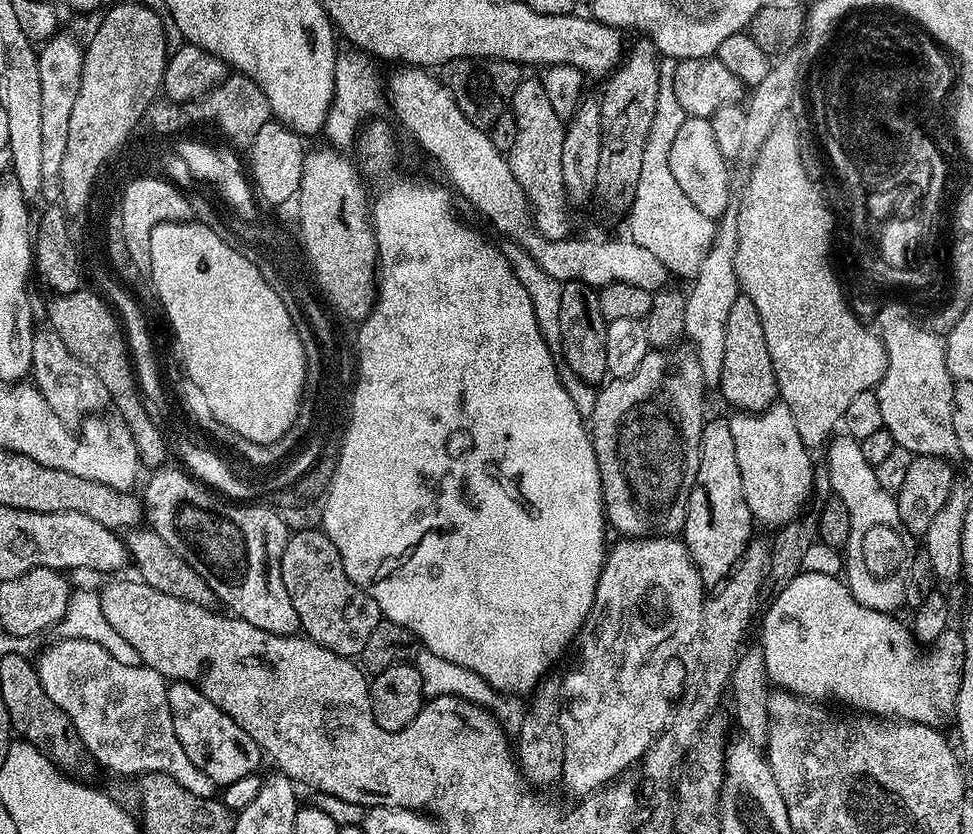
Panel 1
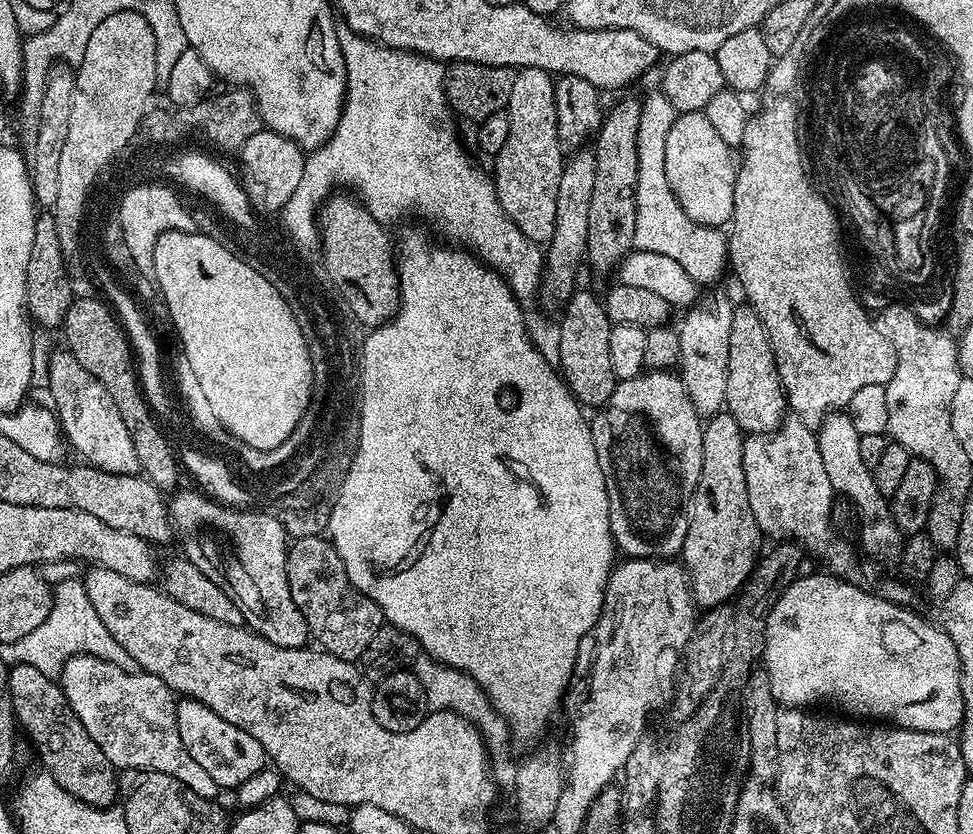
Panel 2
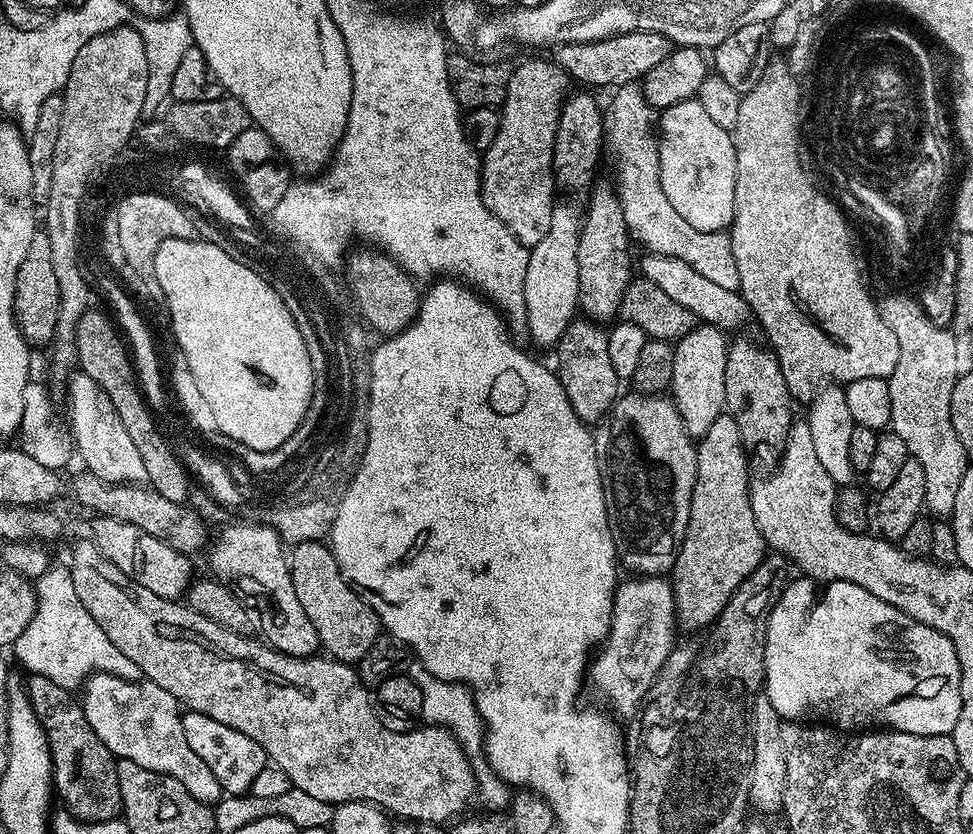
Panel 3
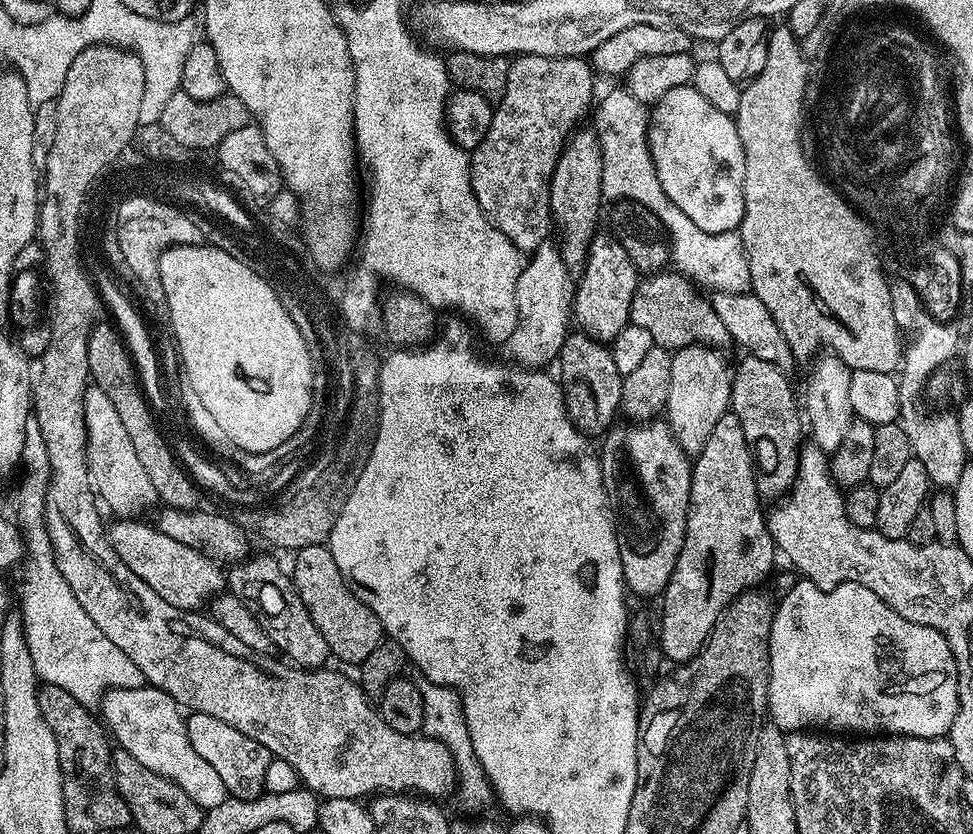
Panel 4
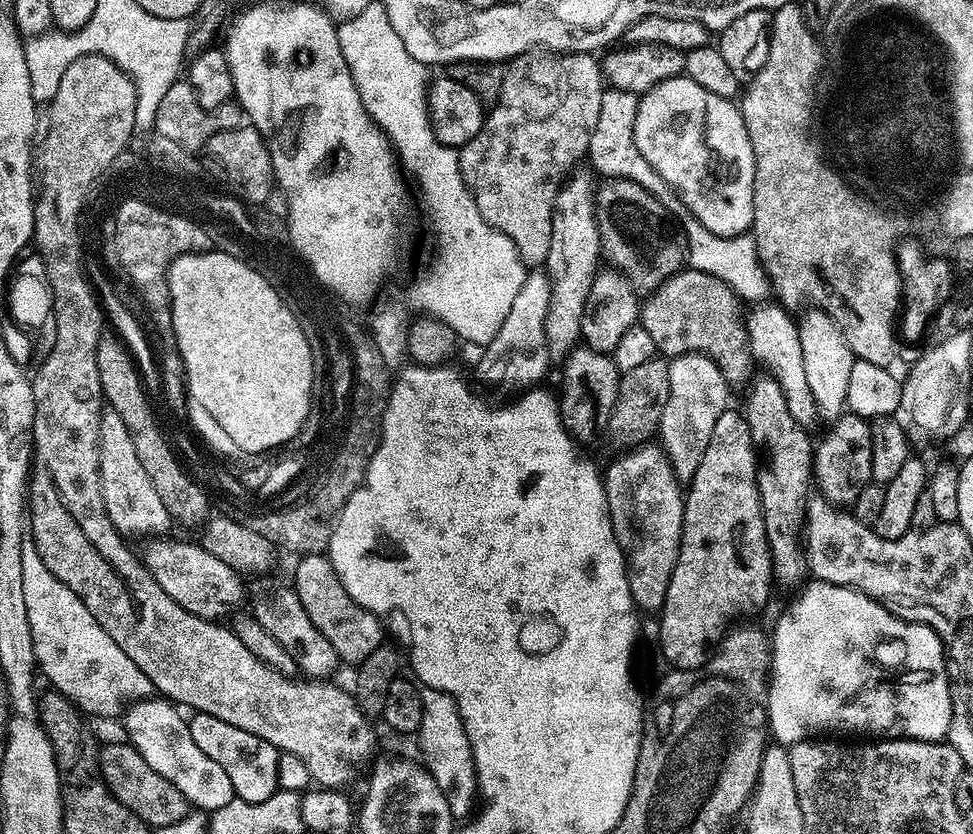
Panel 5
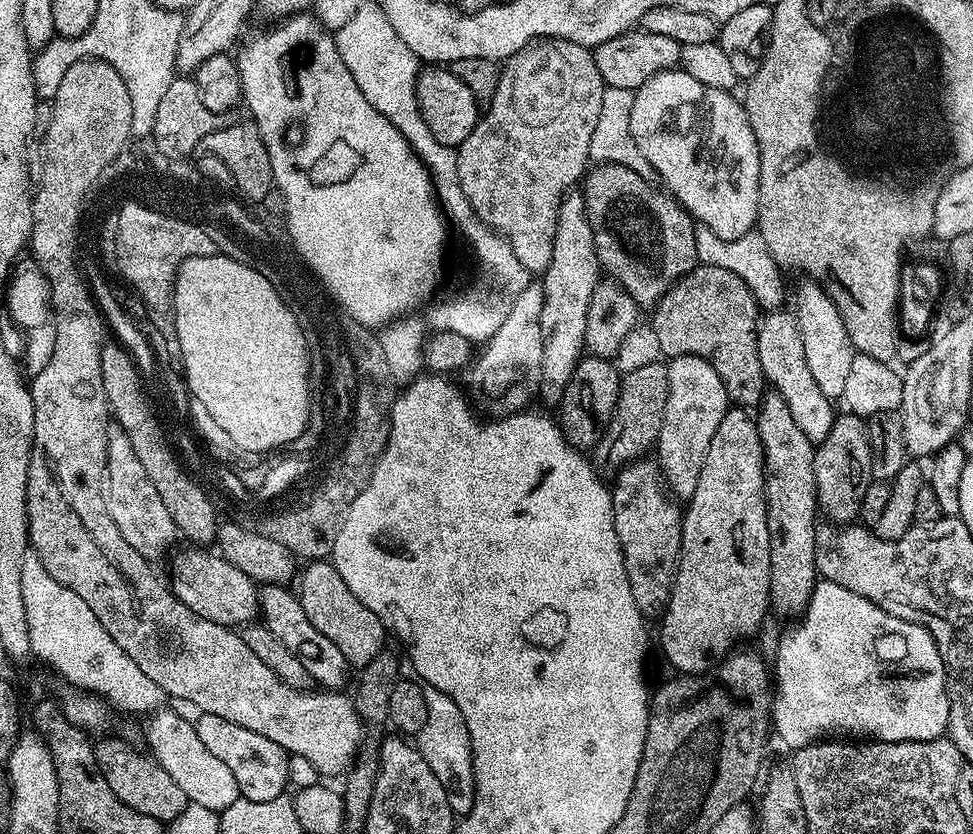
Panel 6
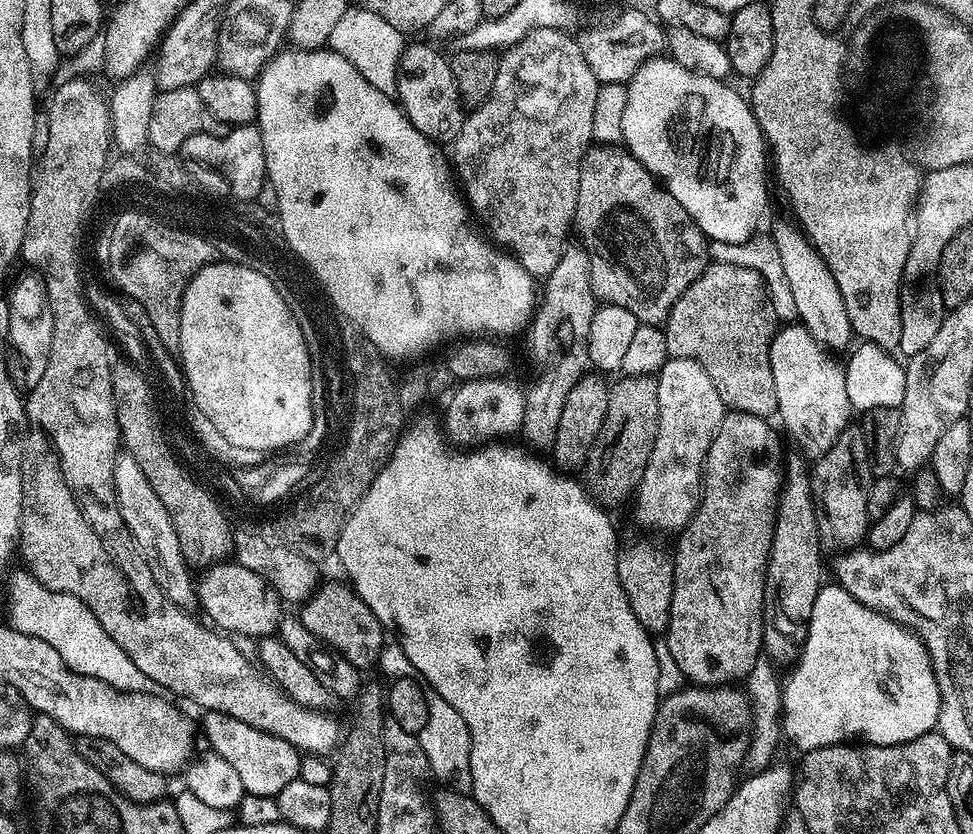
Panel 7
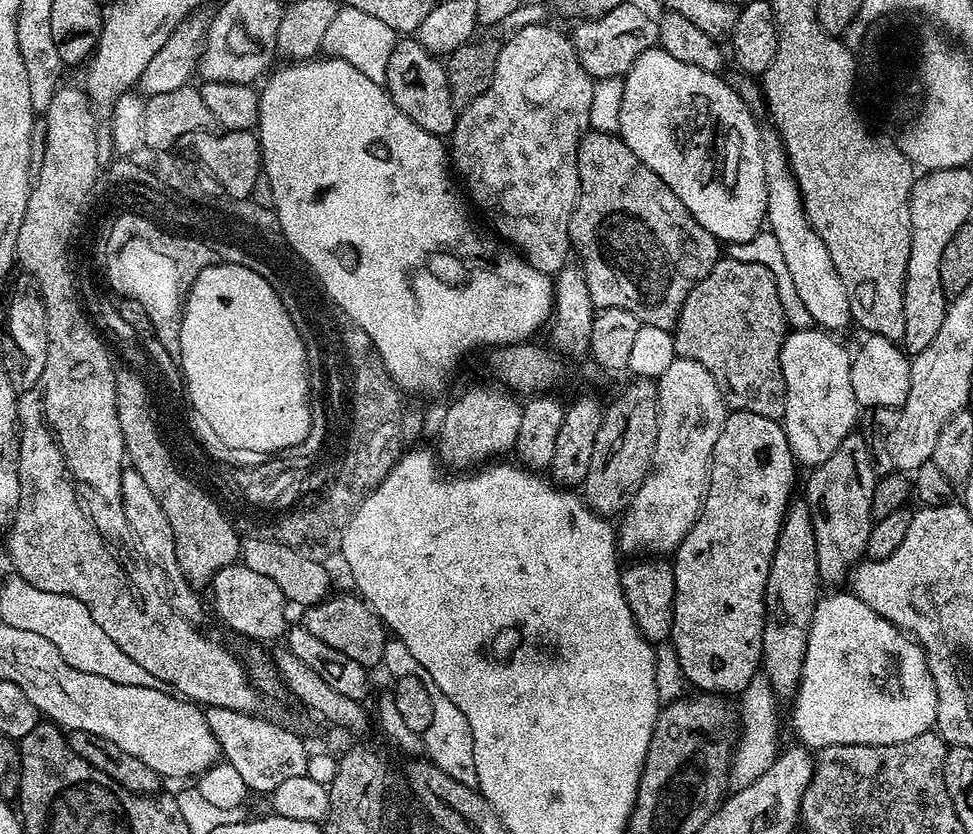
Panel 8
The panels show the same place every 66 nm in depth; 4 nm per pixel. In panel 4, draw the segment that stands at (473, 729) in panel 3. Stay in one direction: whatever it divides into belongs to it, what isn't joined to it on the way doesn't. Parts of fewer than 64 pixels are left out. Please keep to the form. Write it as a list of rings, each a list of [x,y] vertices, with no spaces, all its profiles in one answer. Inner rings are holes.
[[[425,676],[415,677],[418,694],[422,694],[422,732],[432,740],[442,742],[446,750],[450,750],[450,758],[454,758],[456,767],[456,790],[454,801],[465,812],[465,817],[476,818],[479,812],[487,810],[494,804],[494,793],[490,778],[486,778],[486,770],[482,770],[482,762],[478,762],[478,754],[474,754],[474,742],[470,742],[470,730],[466,724],[466,714],[460,701],[460,693],[453,688],[430,682]]]

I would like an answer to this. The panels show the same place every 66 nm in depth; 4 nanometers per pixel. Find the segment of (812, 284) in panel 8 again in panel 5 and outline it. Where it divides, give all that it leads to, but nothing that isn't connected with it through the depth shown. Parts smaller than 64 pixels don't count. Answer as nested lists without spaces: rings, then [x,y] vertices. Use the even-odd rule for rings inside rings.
[[[812,316],[809,320],[800,320],[800,341],[802,342],[802,366],[806,366],[806,383],[810,385],[810,394],[816,403],[816,411],[826,421],[832,422],[837,416],[844,415],[848,408],[848,391],[850,390],[850,366],[854,359],[852,351],[844,338],[839,323],[836,324],[828,316]]]

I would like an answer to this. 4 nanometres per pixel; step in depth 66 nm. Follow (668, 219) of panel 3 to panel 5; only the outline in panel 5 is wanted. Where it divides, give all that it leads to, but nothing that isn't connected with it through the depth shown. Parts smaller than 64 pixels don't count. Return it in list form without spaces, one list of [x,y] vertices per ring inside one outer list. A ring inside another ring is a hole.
[[[614,87],[604,91],[602,106],[598,109],[598,123],[594,126],[594,134],[590,134],[590,146],[586,155],[588,160],[592,159],[591,167],[601,177],[609,180],[634,182],[642,186],[642,190],[650,193],[655,200],[662,202],[662,206],[678,225],[686,241],[687,267],[727,284],[741,301],[767,301],[770,296],[770,281],[764,273],[764,267],[760,264],[756,243],[753,242],[751,235],[719,236],[706,230],[706,226],[702,226],[702,222],[694,218],[692,211],[677,198],[674,189],[654,170],[654,166],[650,166],[650,162],[646,162],[642,154],[638,154],[638,146],[634,142],[634,118],[638,114],[639,105],[637,93]]]

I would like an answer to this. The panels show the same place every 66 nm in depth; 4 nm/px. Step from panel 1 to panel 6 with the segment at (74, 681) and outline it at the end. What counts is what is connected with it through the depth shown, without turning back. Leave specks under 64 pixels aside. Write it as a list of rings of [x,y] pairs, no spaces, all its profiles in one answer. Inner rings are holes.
[[[171,707],[156,709],[147,717],[148,725],[144,728],[144,740],[148,743],[147,751],[153,760],[178,782],[182,794],[186,794],[189,802],[198,806],[206,806],[215,812],[223,812],[230,802],[241,796],[238,782],[234,782],[234,774],[219,758],[214,758],[206,746],[198,739],[195,723],[184,716],[171,712]]]

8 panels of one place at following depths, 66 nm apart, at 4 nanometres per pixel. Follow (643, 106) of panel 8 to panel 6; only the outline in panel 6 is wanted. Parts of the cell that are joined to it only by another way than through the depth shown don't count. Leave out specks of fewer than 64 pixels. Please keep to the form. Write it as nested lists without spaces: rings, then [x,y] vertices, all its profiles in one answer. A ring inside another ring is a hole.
[[[682,70],[654,74],[641,88],[635,89],[635,93],[634,110],[630,114],[630,134],[634,134],[634,142],[638,146],[638,150],[642,150],[642,158],[646,158],[646,162],[650,162],[650,166],[656,171],[656,175],[661,181],[664,179],[663,187],[671,193],[676,203],[691,215],[693,221],[714,230],[714,234],[718,234],[718,238],[733,240],[753,231],[756,228],[756,211],[758,210],[760,155],[758,154],[758,144],[754,138],[754,130],[750,126],[748,115],[744,113],[743,103],[737,97],[735,100],[731,91],[702,86],[702,82],[698,82],[698,78],[690,78],[690,74],[686,74]]]

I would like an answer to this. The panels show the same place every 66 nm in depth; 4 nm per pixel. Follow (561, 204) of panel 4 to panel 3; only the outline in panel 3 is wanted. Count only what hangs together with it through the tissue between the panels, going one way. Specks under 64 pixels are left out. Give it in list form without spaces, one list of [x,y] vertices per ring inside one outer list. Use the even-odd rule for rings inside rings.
[[[573,91],[565,99],[554,138],[552,174],[556,177],[557,185],[561,189],[584,187],[587,189],[593,183],[592,175],[595,174],[596,167],[600,164],[600,148],[602,152],[605,147],[604,113],[601,105],[596,105],[596,100],[591,96],[591,94],[593,95],[591,91],[576,91]]]

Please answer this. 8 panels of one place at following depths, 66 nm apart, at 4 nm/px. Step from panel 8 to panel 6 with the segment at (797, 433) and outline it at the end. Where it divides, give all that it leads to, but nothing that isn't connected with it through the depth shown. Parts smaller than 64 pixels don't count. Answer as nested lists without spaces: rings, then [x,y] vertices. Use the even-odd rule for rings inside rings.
[[[772,310],[768,316],[759,321],[756,329],[756,345],[758,346],[758,358],[762,362],[765,381],[779,394],[790,406],[790,414],[794,422],[806,434],[806,438],[812,440],[813,445],[821,444],[830,434],[834,411],[833,401],[818,390],[818,382],[814,382],[814,374],[810,374],[810,366],[806,366],[806,350],[802,346],[800,337],[800,325],[796,323],[796,317],[788,310]]]

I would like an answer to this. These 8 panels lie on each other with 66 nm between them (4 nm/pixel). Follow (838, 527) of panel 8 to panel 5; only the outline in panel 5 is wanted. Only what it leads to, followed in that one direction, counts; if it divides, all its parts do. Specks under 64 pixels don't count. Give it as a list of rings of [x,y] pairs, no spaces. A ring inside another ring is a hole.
[[[848,410],[844,415],[837,416],[831,423],[832,432],[825,434],[814,448],[812,458],[812,475],[814,484],[820,488],[819,493],[825,500],[837,506],[851,506],[862,494],[867,484],[873,483],[872,478],[872,447],[870,434],[872,425],[865,417],[857,416]]]

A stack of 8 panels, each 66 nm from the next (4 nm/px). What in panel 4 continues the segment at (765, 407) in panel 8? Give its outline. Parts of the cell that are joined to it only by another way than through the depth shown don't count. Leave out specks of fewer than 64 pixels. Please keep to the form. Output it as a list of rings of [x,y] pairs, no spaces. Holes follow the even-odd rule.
[[[664,270],[649,275],[637,283],[630,302],[630,323],[647,330],[657,348],[675,350],[691,344],[707,344],[717,350],[723,349],[730,337],[726,326],[722,326],[721,319],[712,309],[709,297],[699,296],[696,293],[699,291],[683,275],[669,272]]]

